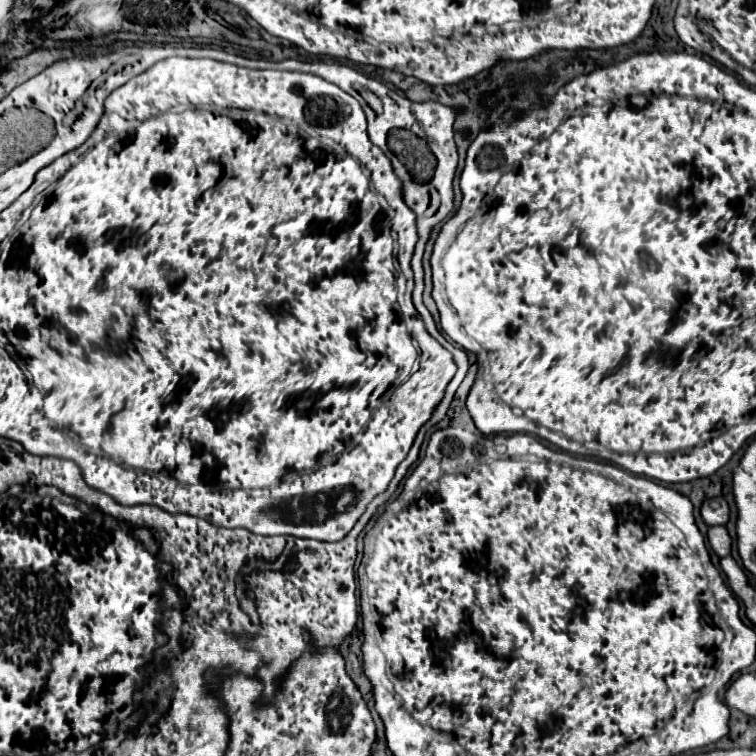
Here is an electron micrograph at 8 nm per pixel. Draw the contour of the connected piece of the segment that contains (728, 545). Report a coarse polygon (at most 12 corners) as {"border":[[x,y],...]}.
{"border":[[726,526],[708,530],[712,550],[720,558],[730,554],[732,540]]}

